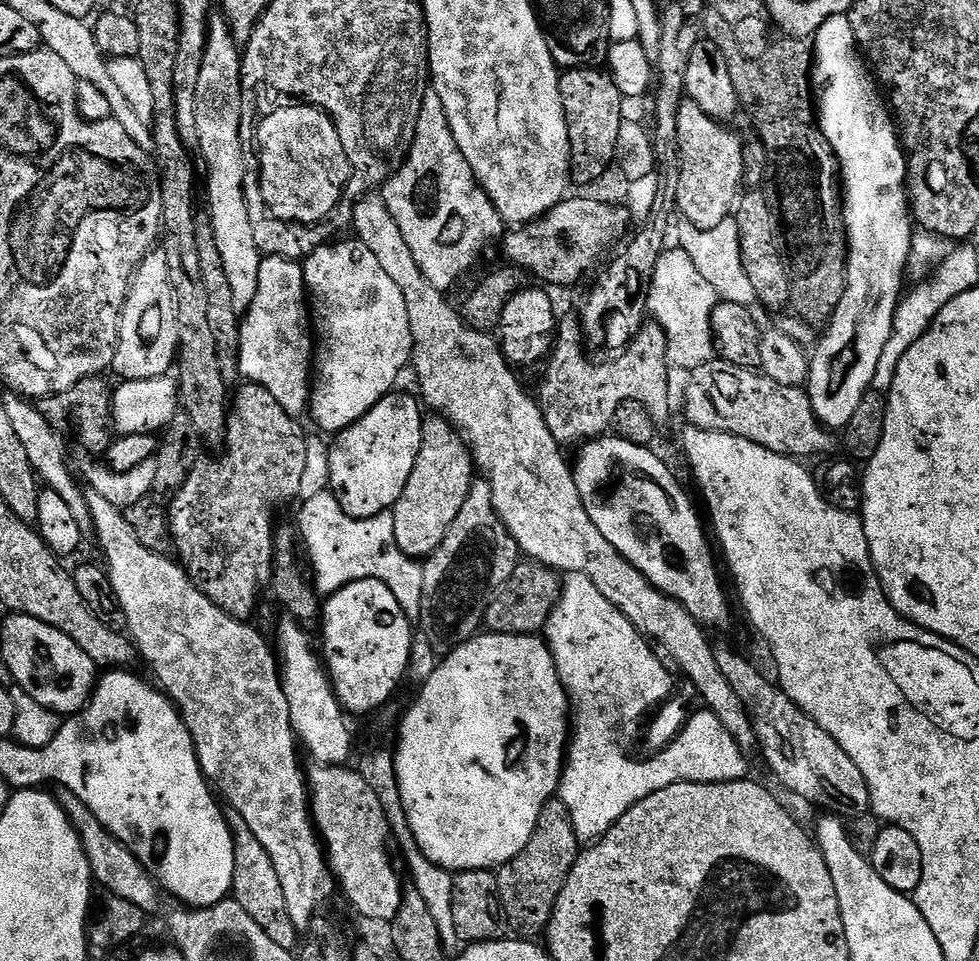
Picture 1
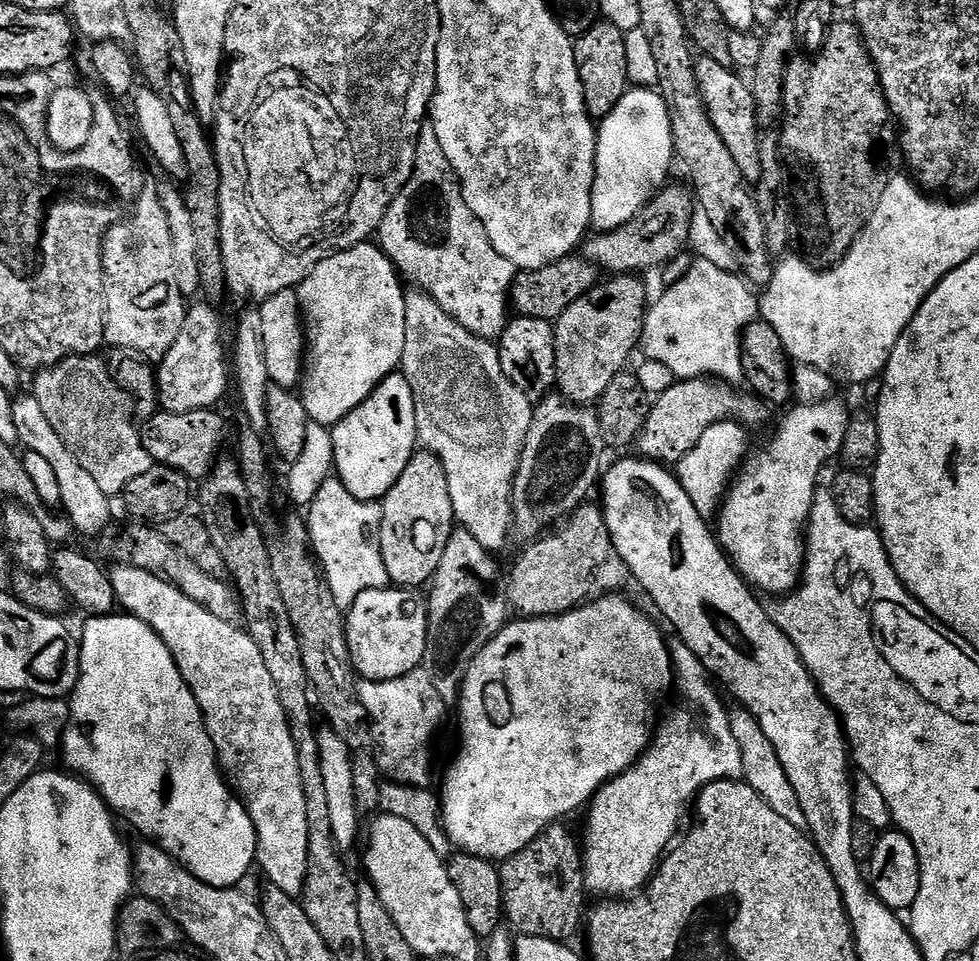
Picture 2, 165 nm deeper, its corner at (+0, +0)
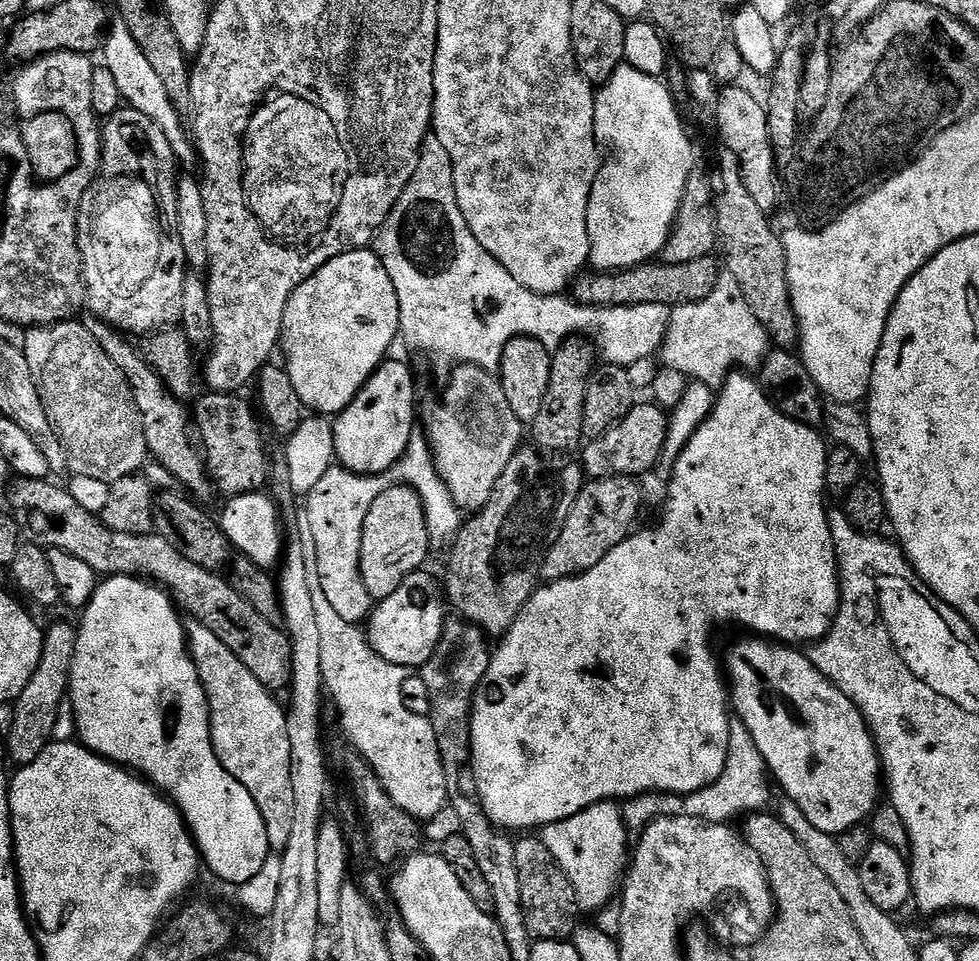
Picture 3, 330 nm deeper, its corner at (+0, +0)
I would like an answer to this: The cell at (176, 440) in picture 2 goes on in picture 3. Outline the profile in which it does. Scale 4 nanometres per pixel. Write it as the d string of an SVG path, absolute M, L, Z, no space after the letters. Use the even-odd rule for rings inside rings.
M205 391L194 404L194 428L208 465L215 491L224 498L267 489L270 484L268 448L264 445L261 417L243 400L243 395Z

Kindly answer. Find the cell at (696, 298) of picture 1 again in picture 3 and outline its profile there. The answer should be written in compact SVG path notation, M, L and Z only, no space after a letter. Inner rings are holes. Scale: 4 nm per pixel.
M724 278L710 298L702 298L702 302L693 304L680 304L672 309L670 330L666 330L658 356L664 368L673 368L689 376L689 381L719 390L733 372L759 369L769 351L770 341L762 322L758 322L758 318L754 318L754 310L746 306L740 287L731 279Z

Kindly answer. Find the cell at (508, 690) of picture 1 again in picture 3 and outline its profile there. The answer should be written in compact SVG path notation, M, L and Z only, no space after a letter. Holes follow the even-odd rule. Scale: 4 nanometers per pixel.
M737 370L728 377L728 381L726 381L723 388L719 389L718 395L715 397L712 413L704 419L703 424L689 438L687 444L679 449L680 457L677 458L676 465L672 468L672 481L668 484L668 497L664 500L664 513L660 516L660 524L654 525L653 528L642 529L643 527L641 527L639 530L633 531L632 535L627 536L621 544L614 546L614 550L610 550L610 554L606 554L606 558L602 558L602 562L598 562L598 566L594 566L594 570L586 570L577 576L571 576L565 580L553 580L545 583L543 586L537 587L536 593L526 602L526 606L518 614L514 626L510 626L510 630L497 643L500 644L497 648L495 645L490 666L478 686L475 698L472 699L472 721L470 722L472 758L470 769L472 768L472 776L476 779L476 789L474 789L474 792L478 797L478 803L484 809L489 820L497 828L501 830L513 830L512 828L543 830L547 824L553 824L559 820L570 818L574 814L578 814L582 810L586 810L603 800L627 802L633 796L647 796L649 794L689 796L698 790L708 788L715 780L719 780L720 775L728 768L730 730L734 726L733 717L730 715L730 688L726 683L726 676L722 671L721 661L720 664L716 661L716 652L712 649L712 627L715 624L737 624L738 627L745 628L748 631L745 633L755 634L757 637L767 638L773 642L789 646L811 646L817 640L823 640L827 632L832 629L832 623L836 621L836 616L840 613L840 571L836 565L836 551L834 550L834 542L832 541L830 526L828 525L829 509L827 507L824 508L824 496L826 497L826 462L828 461L830 448L826 443L825 437L817 429L811 428L809 424L799 424L783 416L775 404L768 399L763 387L753 377L752 381L748 376L751 375Z

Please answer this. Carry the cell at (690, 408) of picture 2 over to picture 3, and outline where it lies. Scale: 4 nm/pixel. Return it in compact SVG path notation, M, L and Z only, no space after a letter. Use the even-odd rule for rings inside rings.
M643 402L633 404L613 428L606 430L606 434L596 440L588 440L583 445L582 467L585 477L592 480L605 480L615 476L643 477L643 472L650 471L659 462L660 455L664 452L664 443L669 443L669 423L666 412L658 405Z

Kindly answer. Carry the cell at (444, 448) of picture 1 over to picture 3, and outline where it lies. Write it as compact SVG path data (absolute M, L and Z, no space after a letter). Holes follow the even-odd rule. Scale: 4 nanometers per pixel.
M394 484L378 494L362 526L360 551L360 577L373 601L390 598L390 594L394 594L394 590L398 590L398 586L410 578L410 574L421 571L427 565L424 563L428 560L428 548L428 515L424 512L420 495L407 484Z

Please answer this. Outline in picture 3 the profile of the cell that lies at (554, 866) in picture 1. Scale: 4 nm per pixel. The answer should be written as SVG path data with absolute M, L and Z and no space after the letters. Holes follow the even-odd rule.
M528 834L525 840L516 840L514 850L514 863L518 866L518 886L522 889L522 910L526 930L532 936L533 941L538 940L563 940L571 941L574 930L578 927L578 921L582 913L580 903L576 901L574 886L570 886L570 878L554 862L554 854L546 850L543 839Z

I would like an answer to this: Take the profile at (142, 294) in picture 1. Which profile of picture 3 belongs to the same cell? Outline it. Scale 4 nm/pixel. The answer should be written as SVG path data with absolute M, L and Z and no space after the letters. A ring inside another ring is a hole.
M127 106L121 107L119 111L107 117L102 128L102 139L104 142L104 154L102 157L102 167L98 173L100 180L93 179L90 187L84 191L84 197L79 204L80 213L76 219L76 233L78 234L78 246L80 247L80 260L84 264L84 290L86 293L87 311L92 311L91 315L97 320L102 320L106 324L111 324L113 328L124 334L151 334L167 329L175 325L180 318L182 310L182 286L188 259L182 250L182 238L178 238L178 202L176 201L176 186L178 183L178 161L174 150L170 150L170 142L166 142L166 134L146 118L138 110Z

